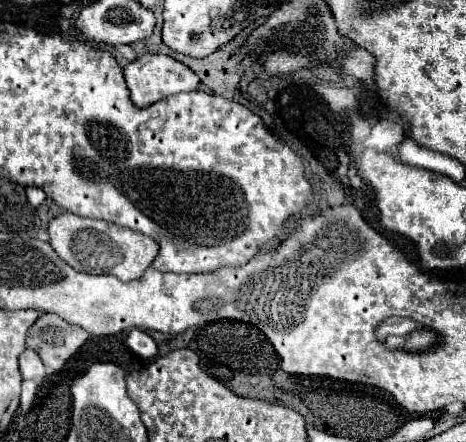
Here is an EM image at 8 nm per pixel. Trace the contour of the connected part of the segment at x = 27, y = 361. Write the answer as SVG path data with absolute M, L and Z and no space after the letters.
M25 348L25 352L19 356L19 370L25 380L35 380L35 382L45 380L45 366L31 348Z

